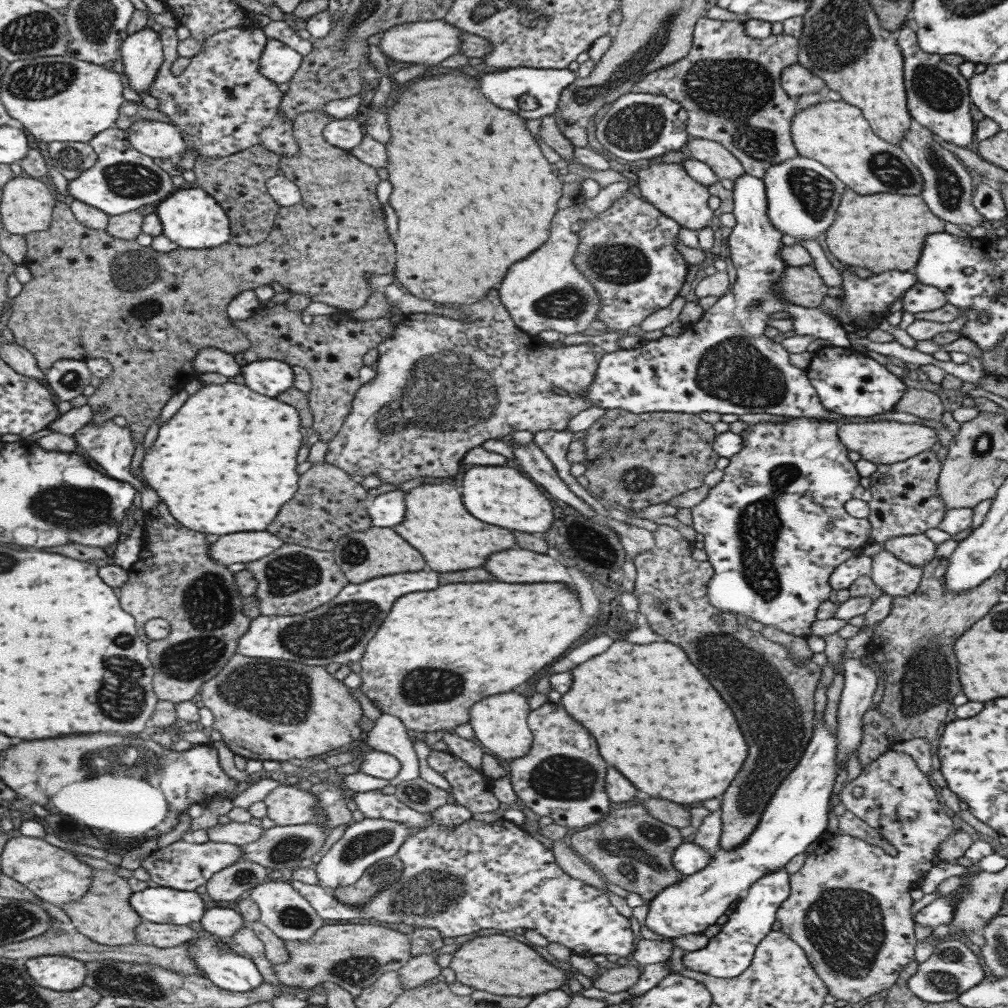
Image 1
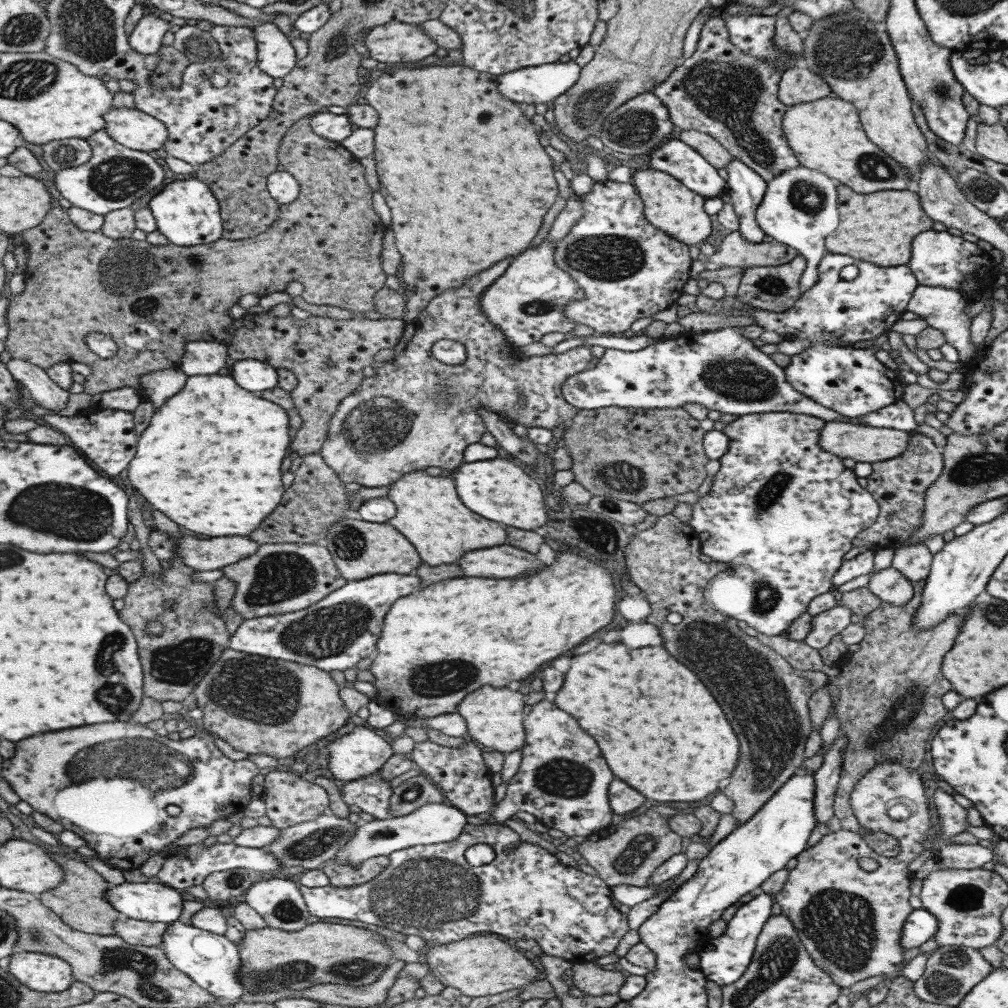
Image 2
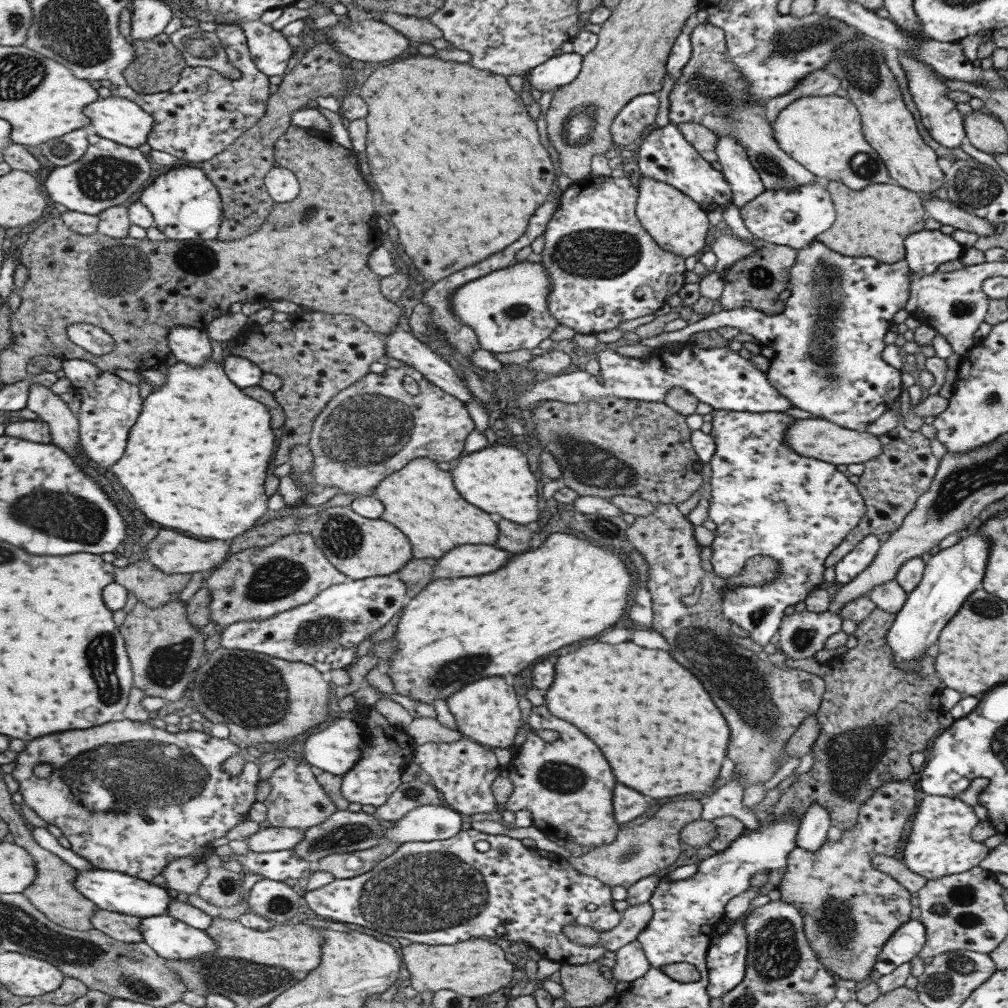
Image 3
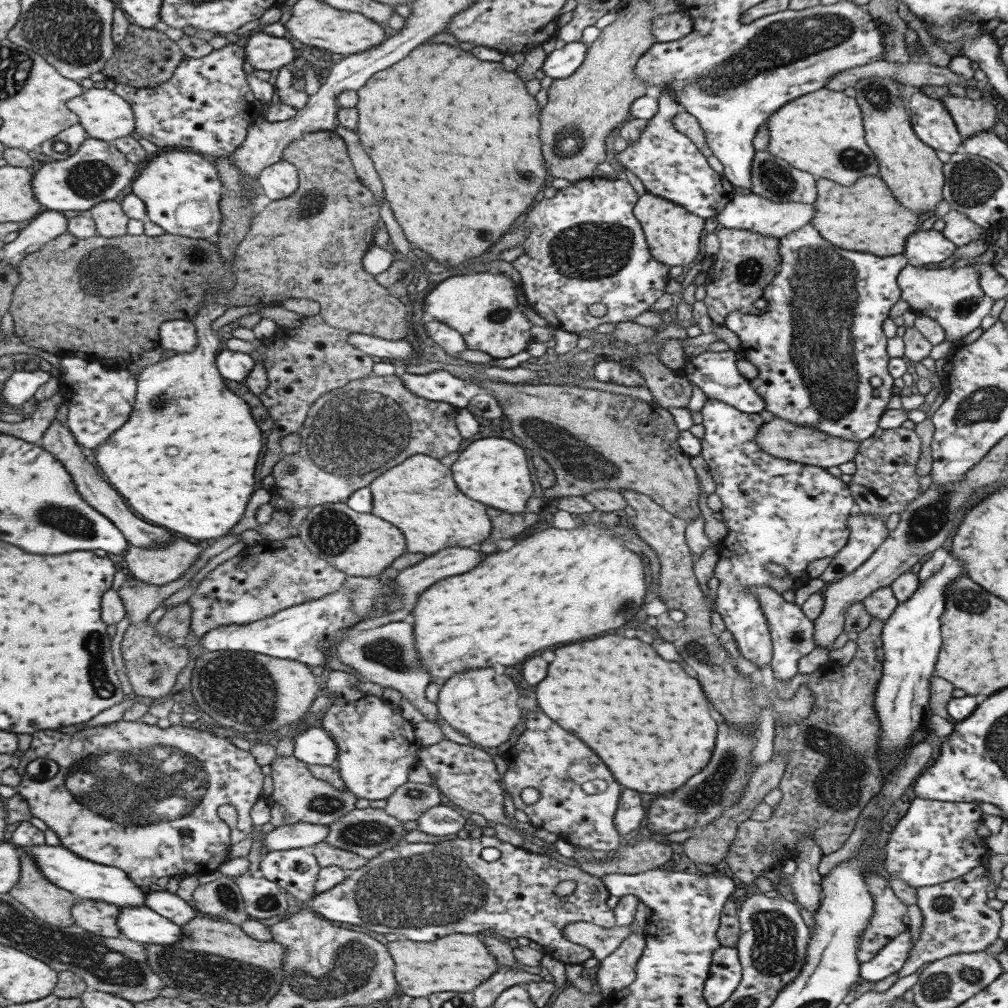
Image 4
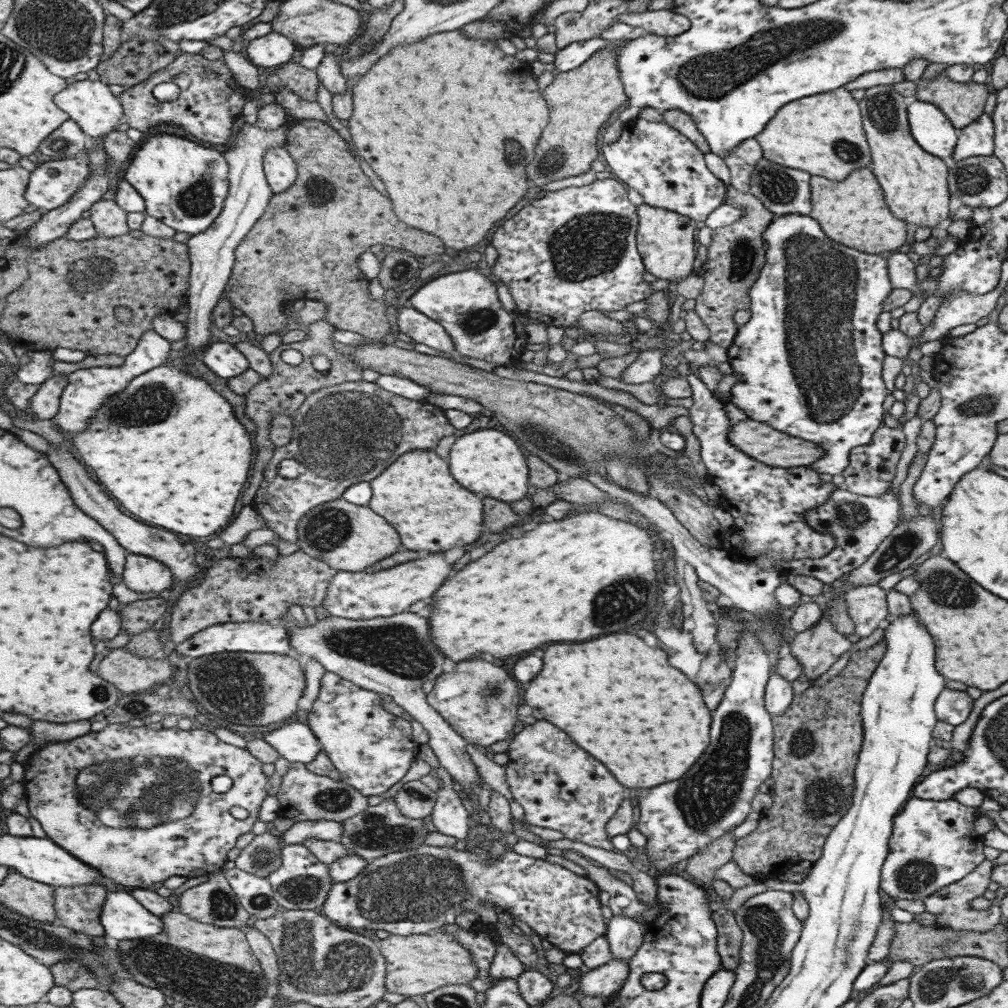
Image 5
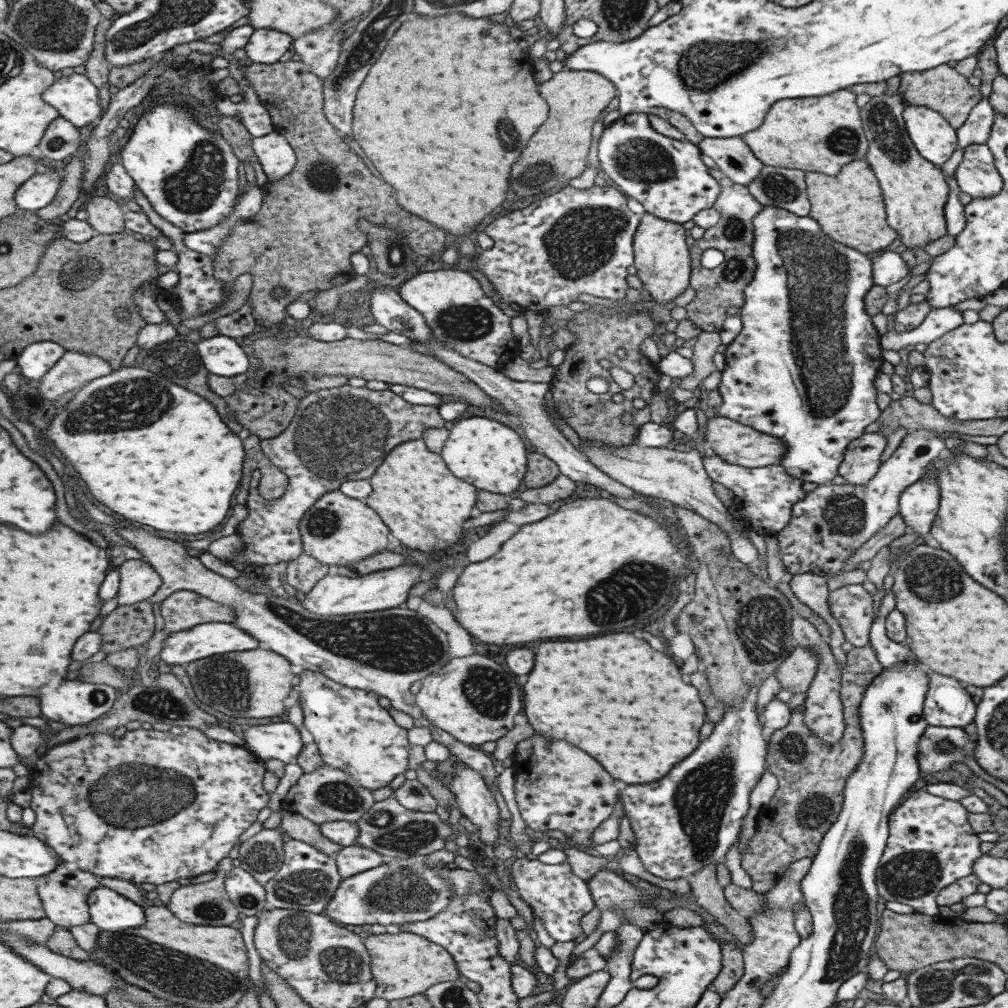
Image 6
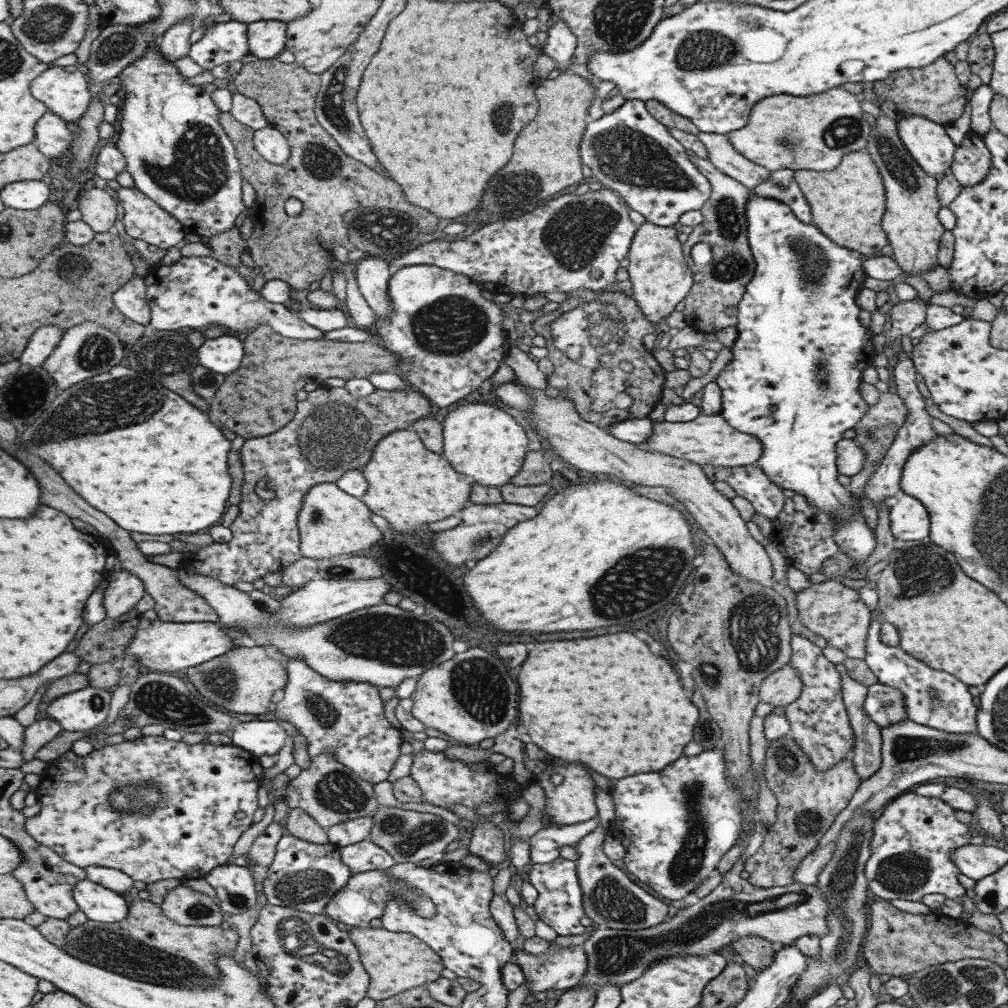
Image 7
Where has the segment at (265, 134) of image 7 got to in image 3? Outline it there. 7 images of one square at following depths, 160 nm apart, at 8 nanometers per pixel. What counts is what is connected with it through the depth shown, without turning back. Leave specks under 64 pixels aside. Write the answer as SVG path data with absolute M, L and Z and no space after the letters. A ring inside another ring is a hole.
M277 164L264 174L263 186L275 203L289 202L299 192L296 176L289 169Z

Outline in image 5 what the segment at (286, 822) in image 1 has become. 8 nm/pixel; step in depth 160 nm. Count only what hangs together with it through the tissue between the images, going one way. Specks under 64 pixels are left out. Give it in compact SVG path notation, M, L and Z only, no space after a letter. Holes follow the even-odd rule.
M291 763L282 776L281 785L276 792L279 816L287 817L294 823L297 821L333 821L341 823L365 810L367 797L343 781L313 774L301 763Z

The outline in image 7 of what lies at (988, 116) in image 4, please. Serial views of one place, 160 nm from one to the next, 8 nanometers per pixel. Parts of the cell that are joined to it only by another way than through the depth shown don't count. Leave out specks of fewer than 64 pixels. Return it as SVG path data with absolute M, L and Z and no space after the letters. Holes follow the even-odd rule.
M944 56L936 58L935 61L921 68L899 69L895 73L889 73L883 80L872 84L872 91L879 103L891 100L902 116L921 115L940 125L959 118L967 102L965 87L959 83L953 66Z

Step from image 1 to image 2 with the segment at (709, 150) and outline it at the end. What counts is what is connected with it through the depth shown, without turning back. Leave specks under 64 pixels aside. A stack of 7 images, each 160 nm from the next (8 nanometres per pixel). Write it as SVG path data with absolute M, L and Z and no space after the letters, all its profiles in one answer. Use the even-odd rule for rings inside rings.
M680 129L675 138L697 151L713 168L724 168L733 156L725 150L712 136L698 130Z

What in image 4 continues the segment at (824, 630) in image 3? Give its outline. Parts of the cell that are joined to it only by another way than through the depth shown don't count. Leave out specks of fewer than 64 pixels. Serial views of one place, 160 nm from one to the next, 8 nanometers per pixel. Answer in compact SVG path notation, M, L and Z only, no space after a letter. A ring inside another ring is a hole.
M749 585L746 590L756 596L756 601L764 614L768 626L772 655L770 667L776 680L790 679L797 673L797 660L815 648L812 641L812 621L809 620L795 603L786 602L781 595L768 586Z

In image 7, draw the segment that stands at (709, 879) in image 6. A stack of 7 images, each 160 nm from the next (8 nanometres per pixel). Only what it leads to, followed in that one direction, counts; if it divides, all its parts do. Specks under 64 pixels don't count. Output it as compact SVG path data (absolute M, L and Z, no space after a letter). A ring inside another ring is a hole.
M742 936L734 940L730 946L756 973L765 970L765 967L773 962L776 953L771 942L759 937L751 939L749 936Z

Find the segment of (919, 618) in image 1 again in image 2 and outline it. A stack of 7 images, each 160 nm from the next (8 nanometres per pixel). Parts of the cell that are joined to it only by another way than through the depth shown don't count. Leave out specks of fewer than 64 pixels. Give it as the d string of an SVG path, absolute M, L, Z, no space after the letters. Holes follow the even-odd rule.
M926 578L912 584L911 600L903 606L882 602L868 616L862 616L864 630L859 635L859 648L848 652L844 659L834 666L823 664L816 650L801 640L787 639L785 634L765 636L757 633L754 636L757 642L771 647L771 650L782 656L793 668L821 671L833 680L827 688L833 700L839 731L847 737L832 802L834 816L841 824L840 832L862 837L876 856L887 858L897 856L900 852L897 840L888 835L861 829L852 814L849 797L859 779L881 763L899 763L901 767L915 770L924 760L923 744L929 740L931 730L936 729L937 722L947 714L941 697L952 690L949 682L941 676L941 663L944 654L951 648L953 638L959 632L959 626L966 621L964 618L970 609L970 606L966 606L960 614L950 614L927 630L912 628L912 618L916 617L925 581Z

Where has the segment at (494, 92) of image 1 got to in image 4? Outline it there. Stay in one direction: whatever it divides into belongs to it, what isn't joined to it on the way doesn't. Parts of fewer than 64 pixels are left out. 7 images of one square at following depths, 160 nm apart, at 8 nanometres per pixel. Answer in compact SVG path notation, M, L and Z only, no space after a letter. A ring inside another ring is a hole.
M580 41L570 42L562 48L554 49L546 54L542 64L544 76L550 76L552 79L564 79L573 74L586 55L586 47L587 44Z

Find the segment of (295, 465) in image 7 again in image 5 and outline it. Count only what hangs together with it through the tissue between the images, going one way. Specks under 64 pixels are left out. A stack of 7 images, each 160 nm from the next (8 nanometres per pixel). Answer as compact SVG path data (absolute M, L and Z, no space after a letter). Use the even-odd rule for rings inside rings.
M360 379L308 394L292 416L290 441L283 446L271 447L271 457L263 472L263 480L253 498L253 509L264 518L264 528L275 533L275 538L267 543L276 545L278 540L296 542L297 523L309 509L341 497L345 488L353 486L353 483L369 482L408 450L433 449L441 437L453 436L453 432L455 429L445 418L444 409L425 400L412 401L397 396L383 390L373 381L366 382ZM285 458L293 458L302 464L302 470L296 478L289 479L277 475L277 464Z

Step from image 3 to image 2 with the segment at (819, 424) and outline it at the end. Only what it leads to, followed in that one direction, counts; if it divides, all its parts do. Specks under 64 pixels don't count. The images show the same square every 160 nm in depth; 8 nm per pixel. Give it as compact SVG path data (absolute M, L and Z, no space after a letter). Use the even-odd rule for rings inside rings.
M824 421L818 436L818 446L839 458L853 458L855 462L879 462L901 454L908 447L911 431L894 428L875 428L863 424L847 424L843 421Z

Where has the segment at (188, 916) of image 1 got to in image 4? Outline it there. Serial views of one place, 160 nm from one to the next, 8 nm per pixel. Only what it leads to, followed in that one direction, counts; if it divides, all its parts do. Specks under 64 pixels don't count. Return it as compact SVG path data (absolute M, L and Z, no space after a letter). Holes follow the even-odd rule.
M62 844L58 846L33 846L28 849L32 857L36 858L36 863L44 875L57 886L75 893L81 899L93 899L103 901L119 907L143 906L145 896L139 886L125 874L125 871L115 866L103 866L100 862L91 862L89 859L81 858L72 850L65 848Z

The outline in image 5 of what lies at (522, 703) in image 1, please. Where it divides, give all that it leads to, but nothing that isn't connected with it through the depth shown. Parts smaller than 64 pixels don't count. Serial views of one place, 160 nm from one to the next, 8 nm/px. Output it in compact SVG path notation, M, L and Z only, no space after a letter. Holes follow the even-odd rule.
M483 660L457 662L453 672L439 674L426 700L456 734L473 745L490 746L509 739L520 726L517 724L519 690L515 680L505 670Z

